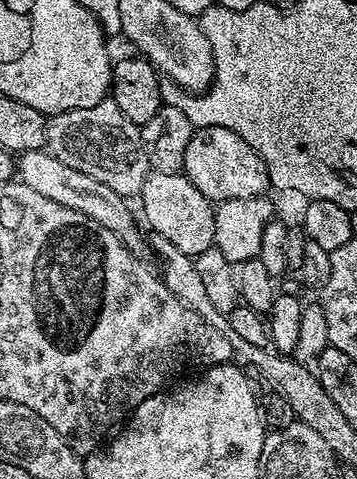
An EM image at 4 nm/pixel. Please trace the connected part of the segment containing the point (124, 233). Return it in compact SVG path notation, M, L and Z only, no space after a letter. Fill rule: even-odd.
M45 149L21 153L16 160L16 172L19 181L30 186L38 194L53 199L58 205L66 206L67 209L78 210L79 213L86 214L92 221L106 226L132 252L138 254L142 252L143 246L145 248L146 240L143 240L132 210L128 206L129 201L116 190L111 190L110 186L104 182L100 182L80 170L71 169Z

